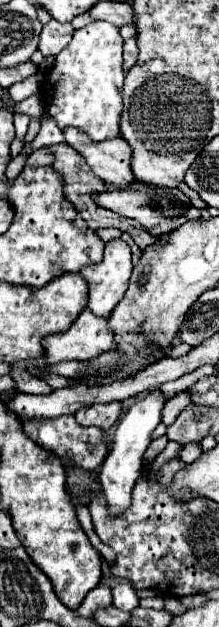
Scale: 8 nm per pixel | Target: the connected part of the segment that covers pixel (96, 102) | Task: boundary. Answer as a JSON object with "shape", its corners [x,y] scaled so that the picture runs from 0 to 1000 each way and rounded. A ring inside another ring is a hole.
{"shape":[[[429,35],[338,51],[320,70],[256,89],[210,124],[210,179],[256,191],[274,207],[338,201],[393,211],[429,226],[548,217],[557,182],[557,57],[502,35]]]}

